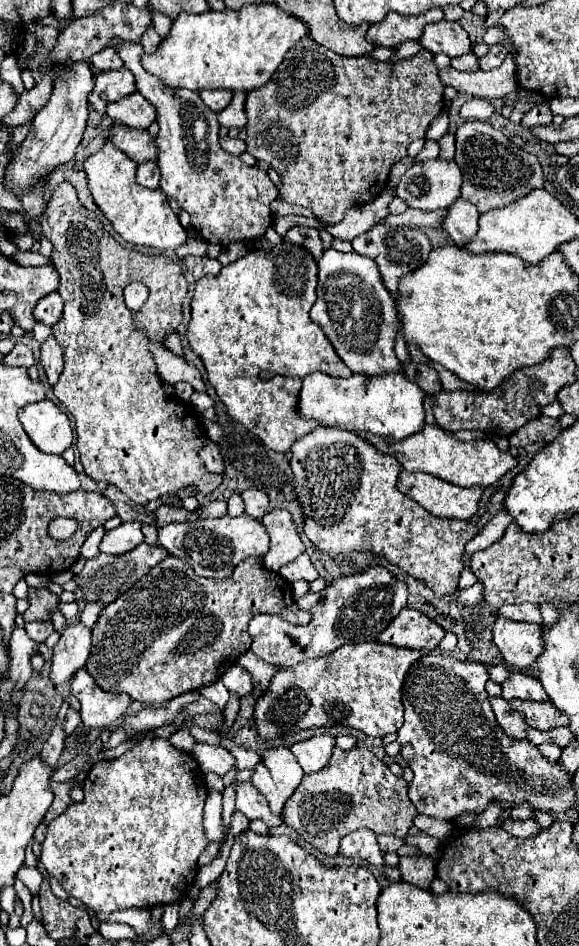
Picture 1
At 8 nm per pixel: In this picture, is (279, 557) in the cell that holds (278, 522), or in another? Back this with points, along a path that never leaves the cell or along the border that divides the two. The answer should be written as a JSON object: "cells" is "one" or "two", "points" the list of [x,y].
{"cells":"one","points":[[282,547]]}

